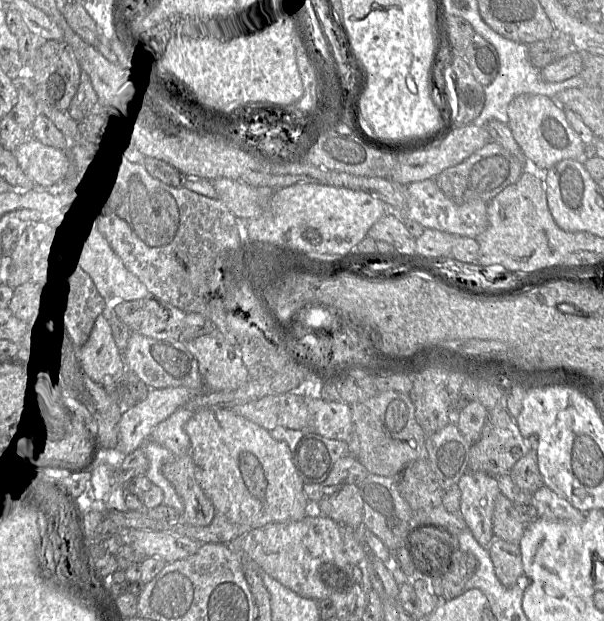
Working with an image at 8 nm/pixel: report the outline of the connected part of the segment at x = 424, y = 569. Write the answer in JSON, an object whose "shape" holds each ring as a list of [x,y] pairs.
{"shape":[[[423,524],[408,535],[407,548],[418,574],[441,577],[449,570],[455,552],[456,537],[441,526]]]}

